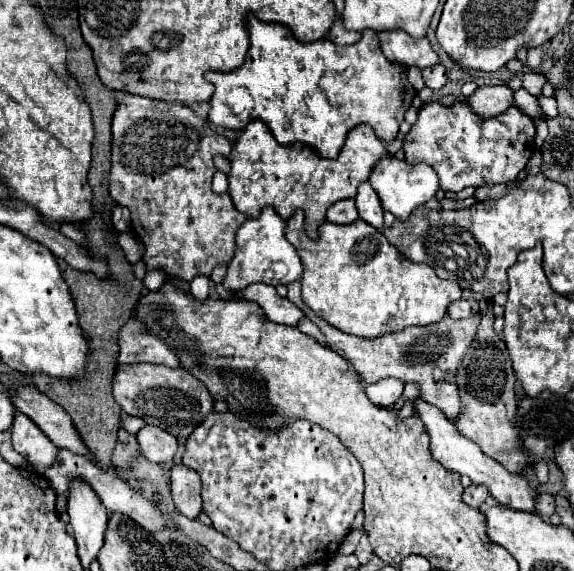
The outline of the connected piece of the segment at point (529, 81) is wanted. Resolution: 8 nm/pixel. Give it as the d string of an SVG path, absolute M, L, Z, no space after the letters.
M524 73L522 81L524 81L524 89L526 89L528 93L540 95L540 93L542 93L542 87L544 87L544 83L546 83L546 77L540 75L540 73Z

